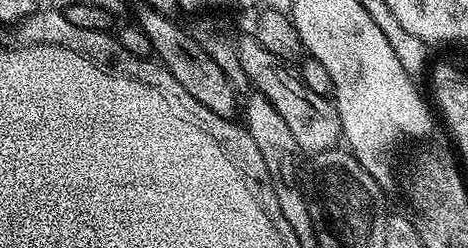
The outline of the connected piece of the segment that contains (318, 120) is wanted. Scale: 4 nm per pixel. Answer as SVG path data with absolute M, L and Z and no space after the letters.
M245 32L242 38L236 39L239 52L239 64L243 64L243 72L249 78L250 87L256 93L267 96L271 104L275 104L275 112L283 116L291 133L295 135L295 144L299 144L302 155L312 156L334 149L342 141L341 121L337 115L336 105L329 98L319 96L319 92L311 92L307 84L296 73L293 74L288 65L271 56L263 44L253 37L252 33Z

